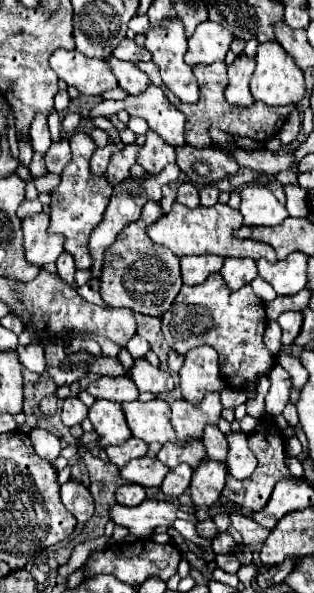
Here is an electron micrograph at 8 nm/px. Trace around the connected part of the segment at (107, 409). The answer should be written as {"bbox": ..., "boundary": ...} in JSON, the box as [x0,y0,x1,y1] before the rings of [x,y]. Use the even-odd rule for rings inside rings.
{"bbox":[89,400,131,448],"boundary":[[[97,400],[89,410],[89,420],[99,436],[99,446],[107,448],[113,444],[123,444],[131,438],[131,430],[127,428],[127,420],[123,416],[121,404]]]}

